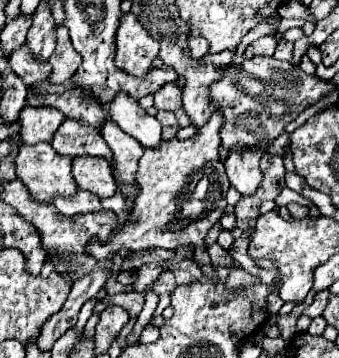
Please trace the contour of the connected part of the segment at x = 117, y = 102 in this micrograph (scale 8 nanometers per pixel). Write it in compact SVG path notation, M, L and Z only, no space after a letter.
M117 94L117 98L109 104L109 118L143 148L161 146L161 124L157 118L151 118L133 98Z

